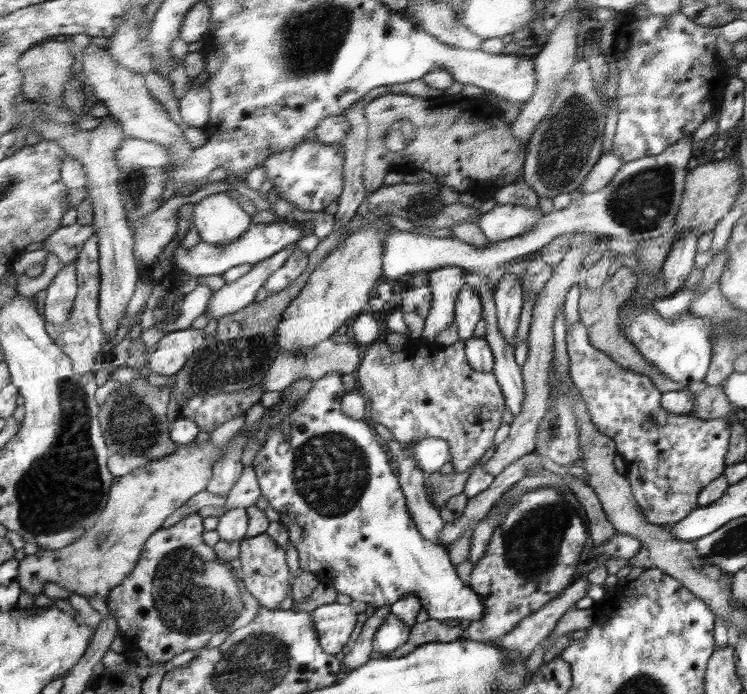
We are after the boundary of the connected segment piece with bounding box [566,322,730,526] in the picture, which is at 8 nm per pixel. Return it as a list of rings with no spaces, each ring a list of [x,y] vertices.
[[[580,322],[575,323],[572,331],[567,334],[567,353],[569,354],[569,372],[570,379],[574,386],[581,392],[582,398],[589,410],[591,421],[596,425],[596,428],[605,435],[608,435],[615,442],[615,450],[620,454],[626,464],[626,477],[631,484],[631,491],[636,499],[637,505],[642,509],[644,516],[648,522],[657,525],[668,526],[680,522],[683,518],[691,514],[696,507],[699,506],[699,494],[704,487],[720,478],[726,470],[724,457],[728,452],[728,440],[730,440],[730,421],[728,419],[704,419],[703,417],[688,415],[678,415],[676,413],[668,412],[661,407],[661,390],[656,387],[648,376],[636,374],[630,370],[621,367],[613,359],[606,355],[601,350],[594,348],[589,341],[589,334],[587,333],[587,326]]]

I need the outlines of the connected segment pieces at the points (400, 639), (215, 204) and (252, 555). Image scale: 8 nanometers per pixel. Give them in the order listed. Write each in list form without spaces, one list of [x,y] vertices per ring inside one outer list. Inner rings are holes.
[[[388,614],[374,634],[373,651],[382,656],[390,656],[408,642],[410,632],[411,628],[402,620],[398,620],[394,614]]]
[[[226,192],[211,194],[196,202],[193,219],[200,241],[218,246],[236,241],[253,223],[250,214]]]
[[[267,533],[253,537],[246,537],[240,542],[238,560],[240,560],[240,571],[242,571],[242,583],[247,592],[259,601],[259,605],[266,609],[278,609],[282,600],[290,596],[290,580],[292,572],[286,566],[286,554],[282,547],[278,546],[274,539]]]

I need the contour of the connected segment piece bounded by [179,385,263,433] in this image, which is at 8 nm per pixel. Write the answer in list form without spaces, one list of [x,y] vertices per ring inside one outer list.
[[[256,385],[241,392],[197,394],[181,404],[179,416],[193,420],[200,430],[211,433],[220,424],[260,403],[262,394],[260,386]]]

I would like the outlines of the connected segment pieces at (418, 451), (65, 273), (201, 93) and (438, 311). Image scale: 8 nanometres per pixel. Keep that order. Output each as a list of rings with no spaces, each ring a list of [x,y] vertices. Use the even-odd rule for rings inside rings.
[[[422,439],[412,444],[409,453],[424,472],[439,472],[444,464],[451,461],[451,447],[445,440]]]
[[[74,262],[58,269],[56,276],[46,287],[44,317],[46,317],[47,322],[55,325],[66,322],[77,292],[77,270]]]
[[[190,84],[184,98],[179,100],[180,115],[187,128],[204,128],[209,123],[210,90],[204,84],[194,87]]]
[[[444,267],[427,272],[431,290],[431,307],[425,316],[421,338],[427,343],[435,342],[436,335],[454,322],[455,302],[458,291],[467,283],[462,267]]]

